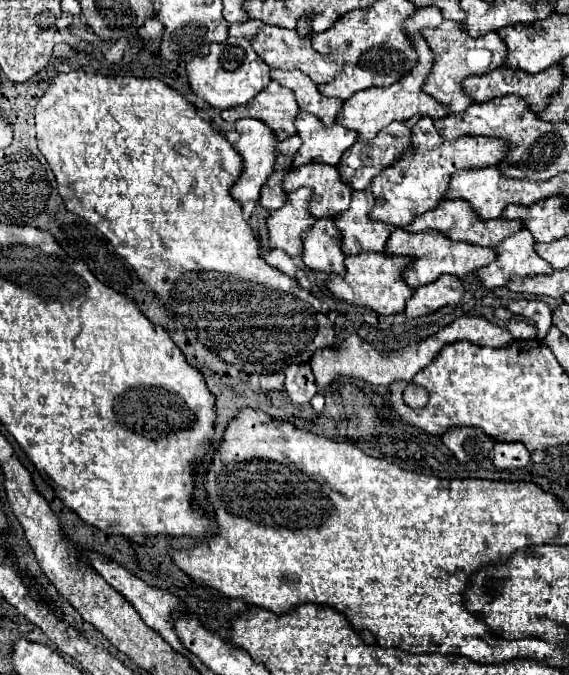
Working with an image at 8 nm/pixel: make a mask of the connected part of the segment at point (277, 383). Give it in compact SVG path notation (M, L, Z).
M284 372L260 375L260 386L264 391L275 391L283 388L285 380Z

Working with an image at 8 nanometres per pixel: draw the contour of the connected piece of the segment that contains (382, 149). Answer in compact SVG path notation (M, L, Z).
M392 122L390 126L380 130L380 134L376 134L376 138L372 138L368 142L354 142L350 146L350 150L346 150L342 154L342 158L336 166L340 170L340 178L344 178L352 190L366 190L370 186L372 178L380 174L380 170L392 166L404 152L410 150L408 148L410 136L412 136L412 132L406 128L404 122Z

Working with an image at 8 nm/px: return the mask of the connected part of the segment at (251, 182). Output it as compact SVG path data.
M244 118L244 120L238 120L234 124L234 130L240 134L240 140L234 144L234 150L240 152L242 156L242 162L244 162L244 168L242 168L242 174L238 178L238 182L234 182L234 186L230 188L230 194L236 202L240 204L246 204L248 200L258 200L260 196L260 188L262 184L266 182L266 178L272 174L274 170L274 152L276 152L276 136L272 134L272 130L268 126L264 126L264 122L260 120L254 120L254 118Z

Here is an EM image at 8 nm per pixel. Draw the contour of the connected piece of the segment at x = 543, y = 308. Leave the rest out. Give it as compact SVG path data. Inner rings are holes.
M516 300L516 302L508 304L506 310L510 310L516 316L524 316L526 320L530 320L536 326L537 339L540 341L544 339L552 322L552 311L544 302Z

